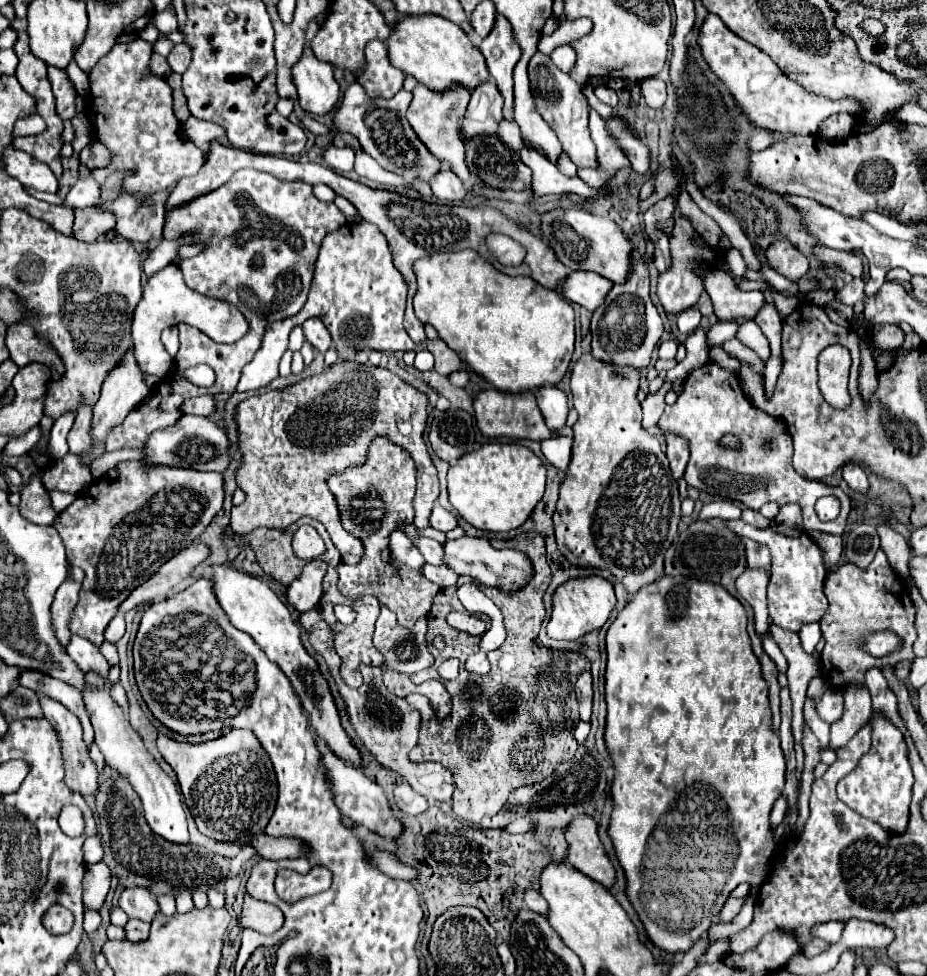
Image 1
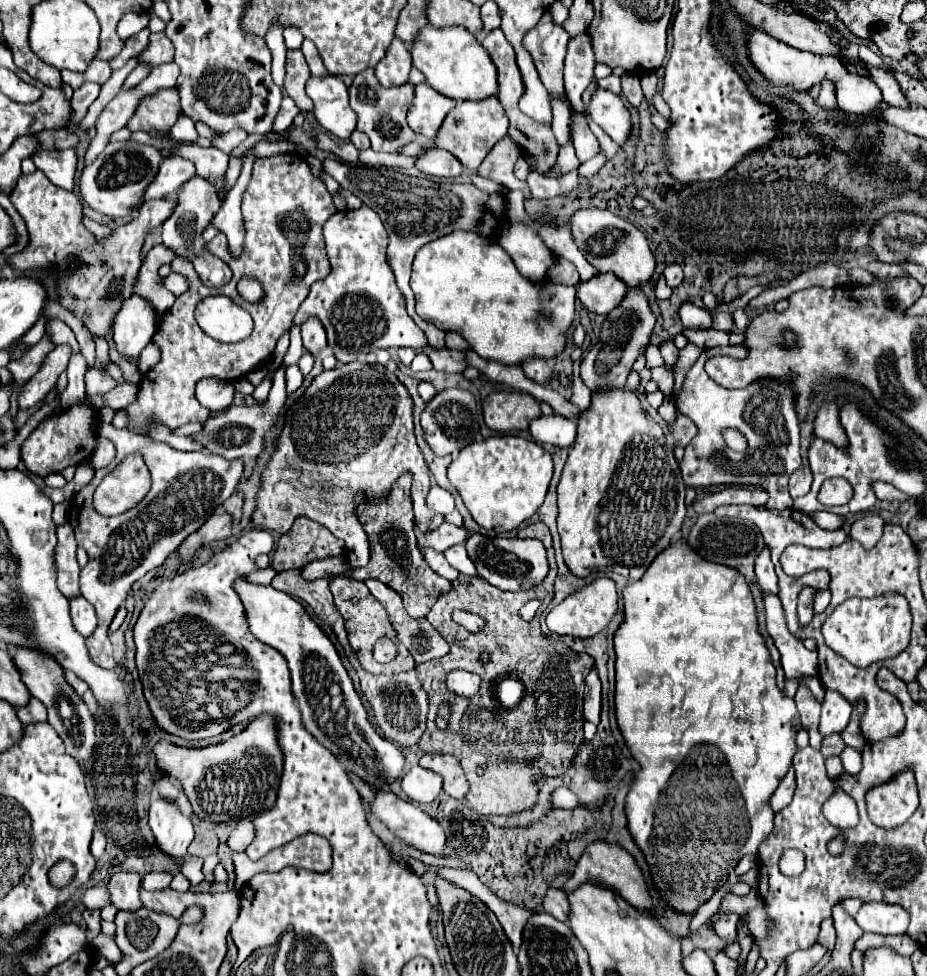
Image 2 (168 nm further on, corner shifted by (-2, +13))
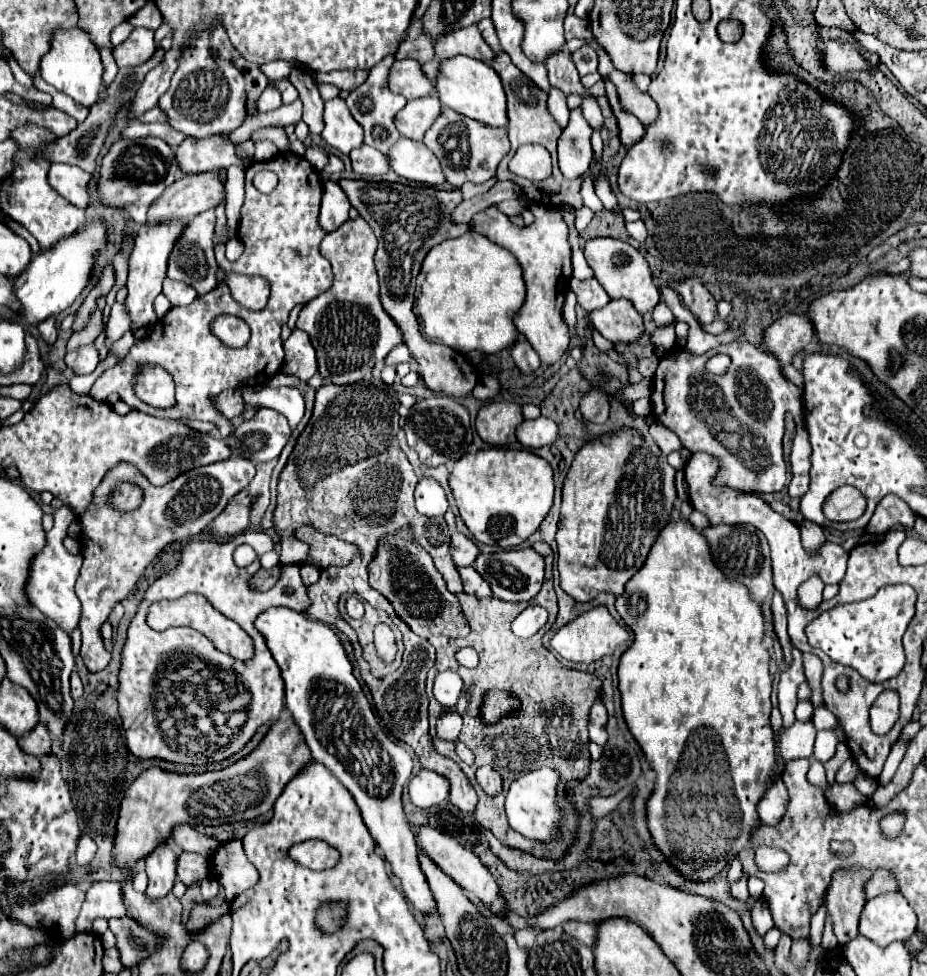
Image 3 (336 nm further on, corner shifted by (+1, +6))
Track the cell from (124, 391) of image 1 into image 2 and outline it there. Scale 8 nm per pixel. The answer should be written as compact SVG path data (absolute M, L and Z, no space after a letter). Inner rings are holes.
M132 294L128 302L122 304L122 310L114 318L114 344L116 352L128 360L136 360L142 348L156 334L156 310L148 300Z

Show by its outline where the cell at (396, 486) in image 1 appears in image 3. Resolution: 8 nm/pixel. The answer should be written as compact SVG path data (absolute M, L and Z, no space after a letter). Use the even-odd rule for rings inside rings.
M409 527L391 535L391 541L383 541L383 545L379 545L375 559L369 565L369 583L385 599L389 599L397 617L405 621L415 635L429 639L431 635L465 637L469 633L459 599L447 591L445 581L435 569L429 553L413 541Z

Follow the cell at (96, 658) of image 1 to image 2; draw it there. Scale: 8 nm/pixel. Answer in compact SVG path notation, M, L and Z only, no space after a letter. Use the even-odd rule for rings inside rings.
M82 596L70 600L70 616L72 616L74 628L76 628L84 638L88 638L88 636L96 630L96 626L98 626L98 618L96 618L94 608L92 608Z

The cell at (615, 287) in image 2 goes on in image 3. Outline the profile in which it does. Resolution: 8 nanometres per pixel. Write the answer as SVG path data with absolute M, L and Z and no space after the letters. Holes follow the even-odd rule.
M611 301L607 309L591 313L591 323L613 345L635 343L645 331L643 319L635 313L631 301Z

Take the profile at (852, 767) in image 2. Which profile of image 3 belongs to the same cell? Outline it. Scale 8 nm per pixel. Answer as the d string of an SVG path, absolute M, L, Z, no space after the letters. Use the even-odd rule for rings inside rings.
M859 773L855 779L855 787L859 789L859 793L863 793L865 797L871 797L877 791L877 781L873 777L867 777L865 773Z

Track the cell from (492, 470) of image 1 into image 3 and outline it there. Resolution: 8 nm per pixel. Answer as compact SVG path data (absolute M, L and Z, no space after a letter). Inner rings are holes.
M481 449L473 455L463 455L451 475L449 475L449 487L453 491L459 515L471 535L487 545L497 545L501 549L513 549L519 547L523 541L527 541L541 525L541 521L547 517L551 505L553 505L553 469L551 465L541 459L539 455L527 451L527 449Z

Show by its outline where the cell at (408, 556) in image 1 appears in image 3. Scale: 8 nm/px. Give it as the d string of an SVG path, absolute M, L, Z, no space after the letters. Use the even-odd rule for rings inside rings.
M453 533L451 535L451 555L453 555L453 561L457 567L467 567L467 565L473 565L475 563L475 557L479 555L479 547L469 539L465 537L463 533Z

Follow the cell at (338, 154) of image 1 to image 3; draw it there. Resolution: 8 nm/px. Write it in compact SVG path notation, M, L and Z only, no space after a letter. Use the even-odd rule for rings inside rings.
M315 145L315 147L309 147L307 153L305 153L307 161L311 161L311 165L315 165L317 171L321 171L325 165L327 165L327 155Z

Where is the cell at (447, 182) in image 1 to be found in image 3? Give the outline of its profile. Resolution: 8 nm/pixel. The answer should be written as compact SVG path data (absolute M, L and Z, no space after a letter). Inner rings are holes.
M399 139L387 153L391 169L409 181L425 183L425 185L441 185L443 169L439 159L419 141Z

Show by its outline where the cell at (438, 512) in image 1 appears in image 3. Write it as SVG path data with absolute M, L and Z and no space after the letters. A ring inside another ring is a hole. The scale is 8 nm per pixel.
M421 479L415 489L415 507L421 515L437 517L449 509L443 487L435 479Z

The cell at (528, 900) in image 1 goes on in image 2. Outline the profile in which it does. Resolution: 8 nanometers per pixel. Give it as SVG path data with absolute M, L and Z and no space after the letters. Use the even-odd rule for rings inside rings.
M548 888L544 900L542 900L542 908L552 914L556 920L566 920L568 918L568 898L560 888Z

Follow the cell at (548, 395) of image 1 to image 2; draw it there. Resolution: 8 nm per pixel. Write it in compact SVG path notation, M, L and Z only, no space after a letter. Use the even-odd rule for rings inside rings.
M532 358L530 362L524 362L522 368L524 368L524 374L538 384L550 384L550 380L554 378L552 368L542 358Z

